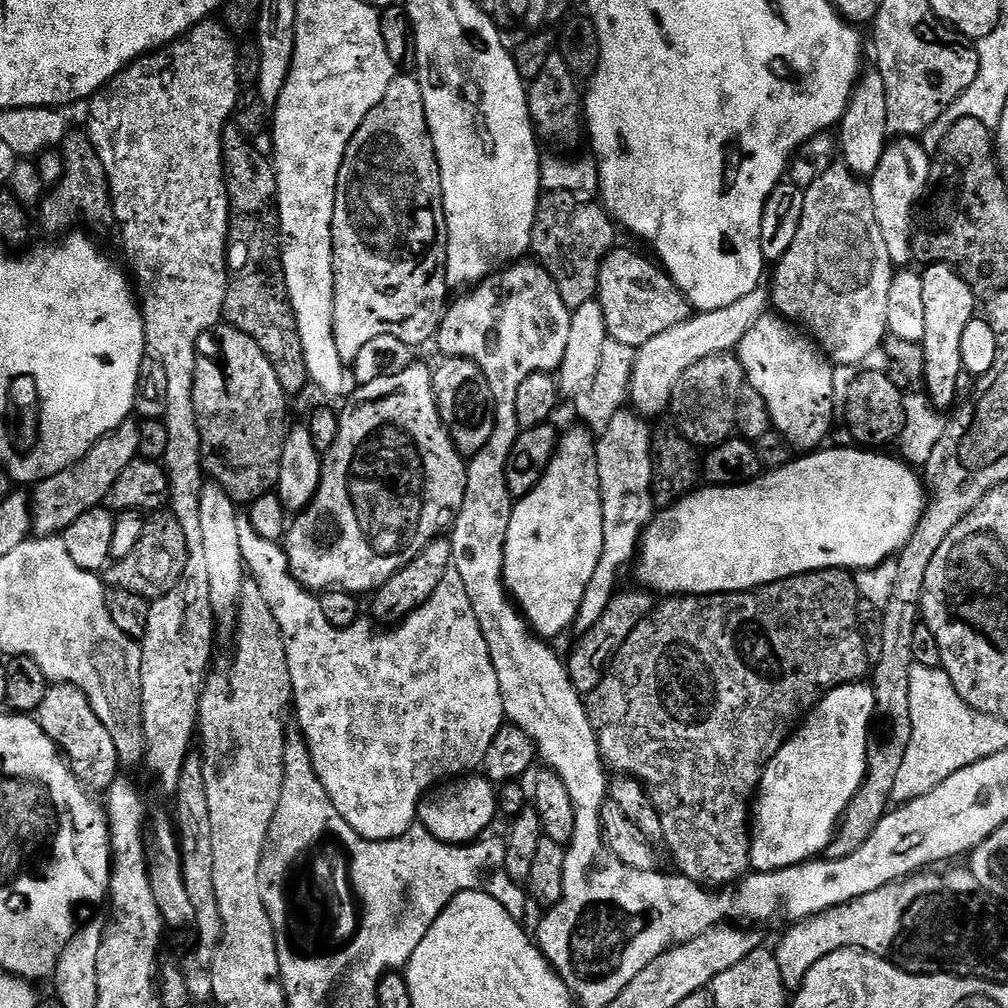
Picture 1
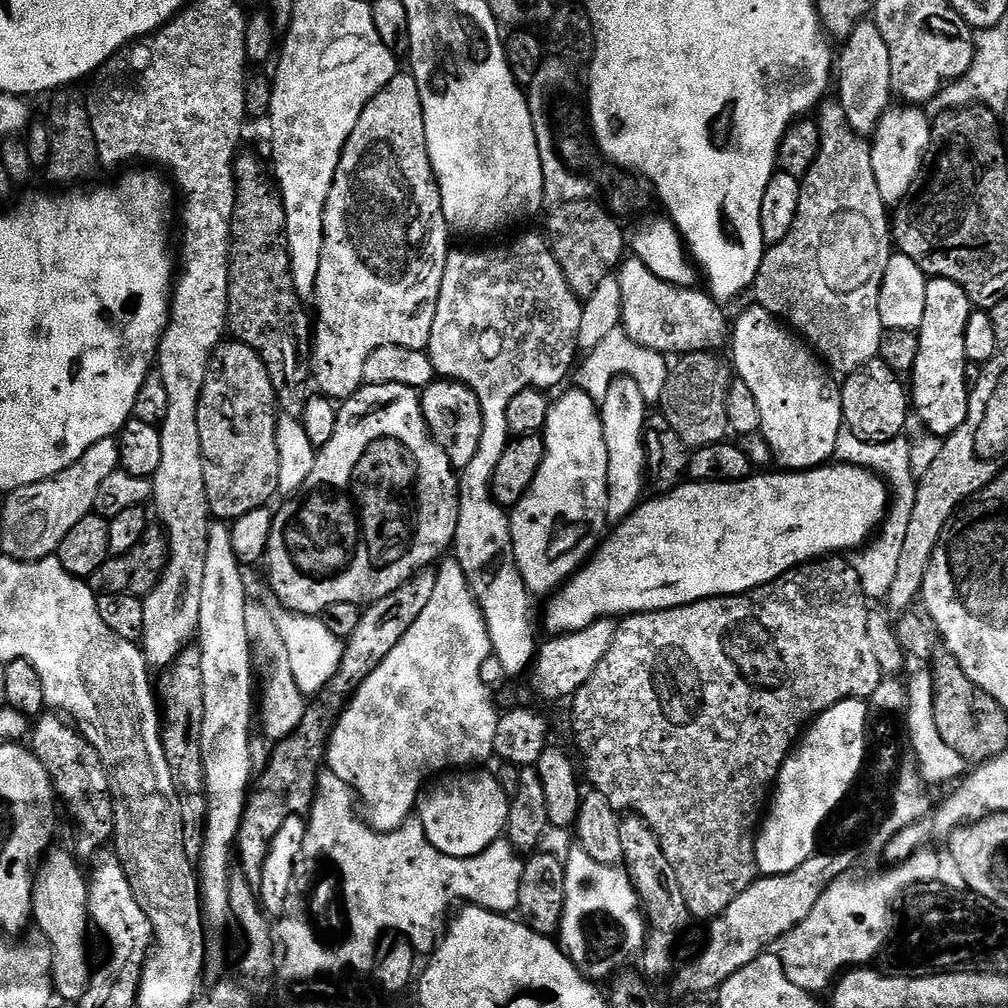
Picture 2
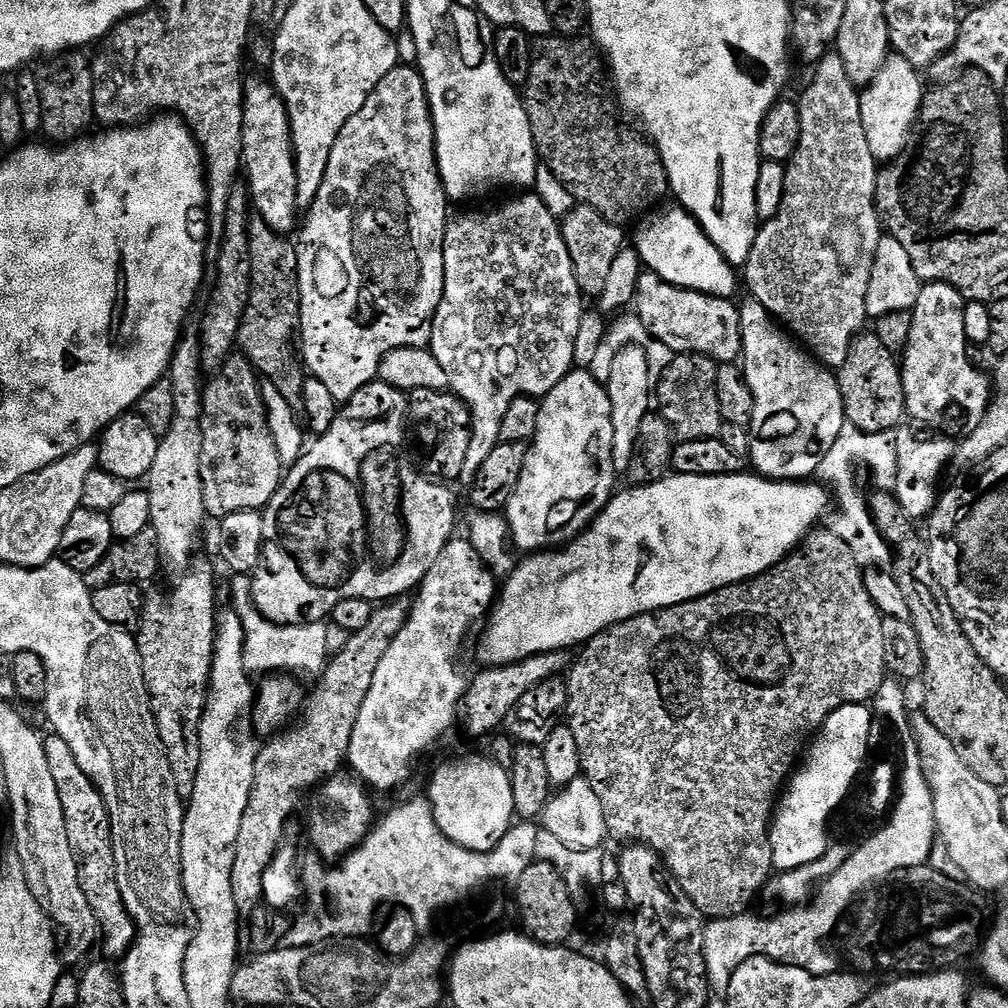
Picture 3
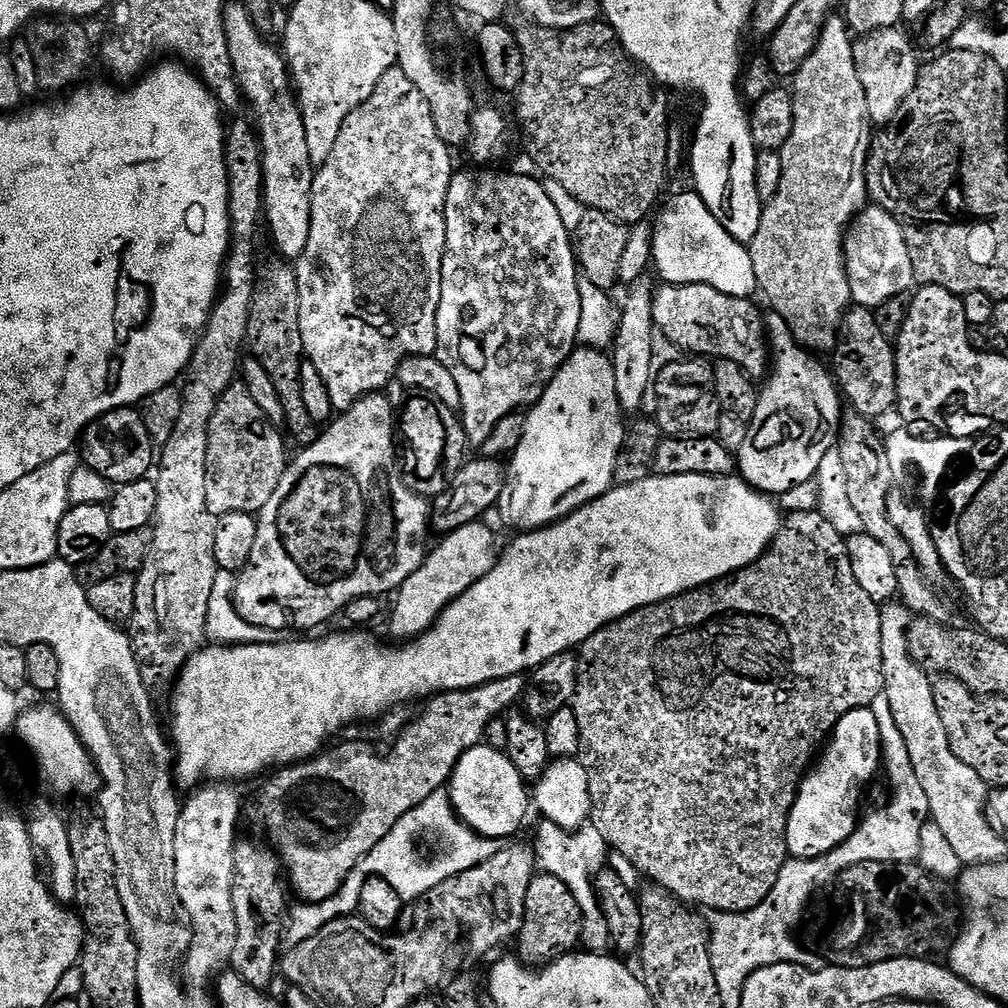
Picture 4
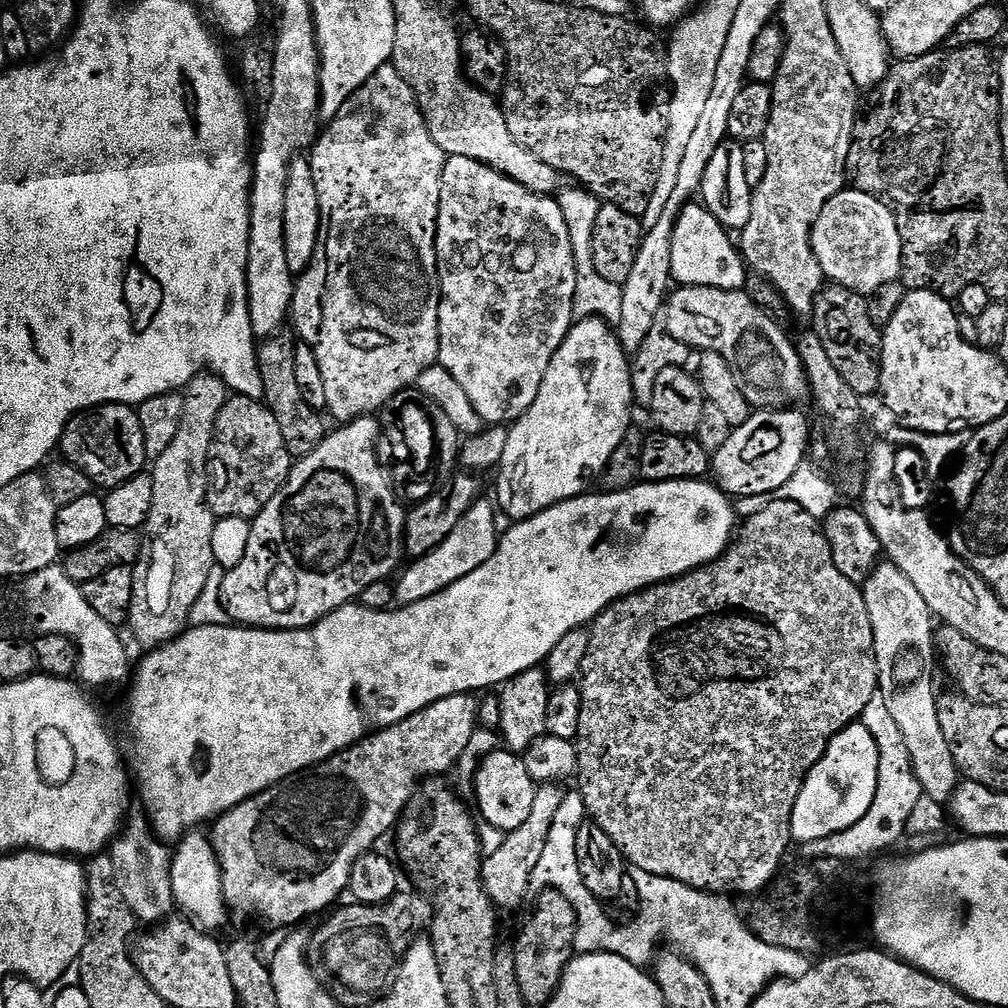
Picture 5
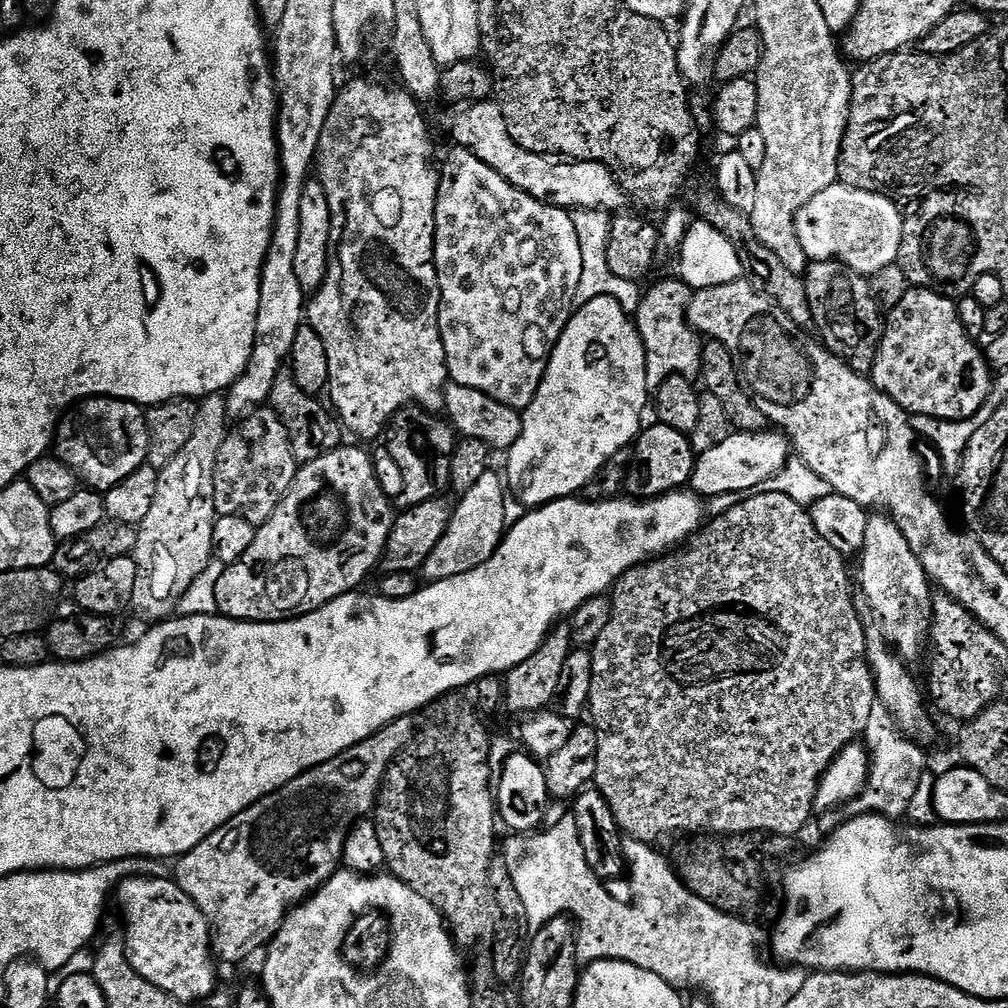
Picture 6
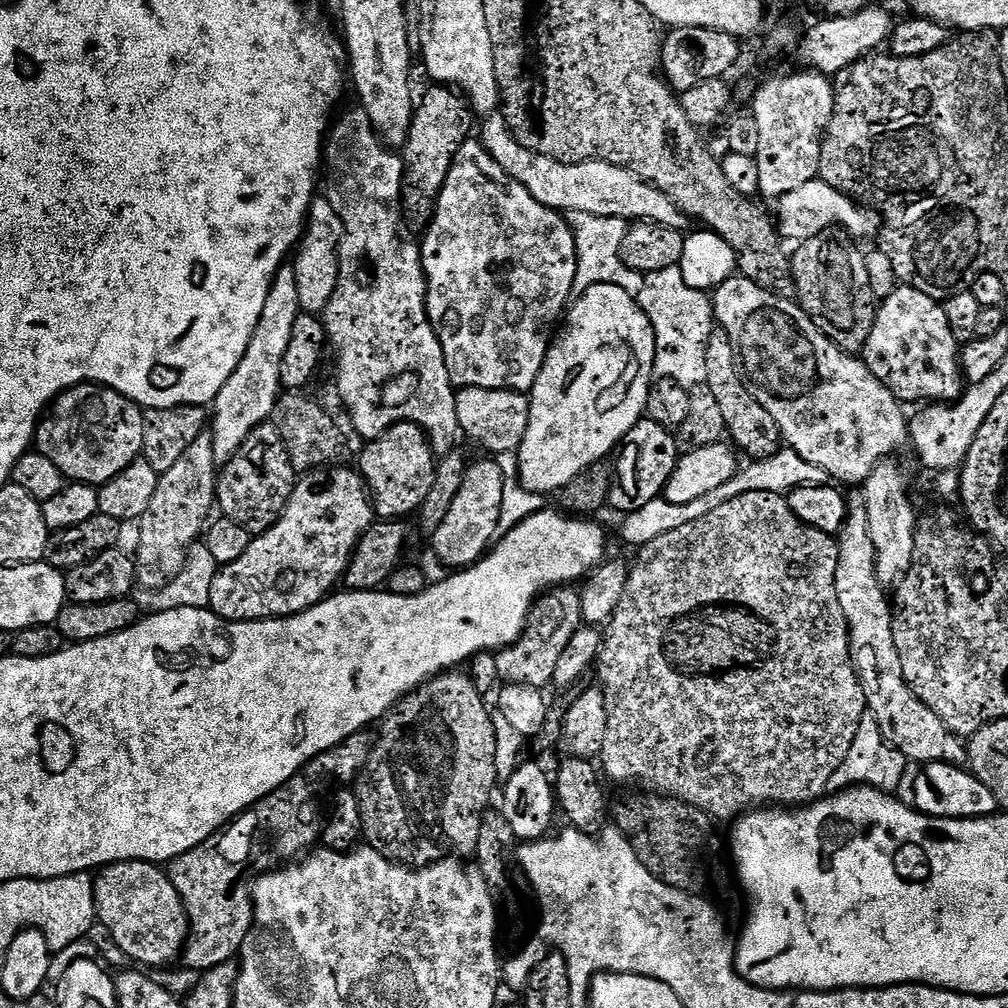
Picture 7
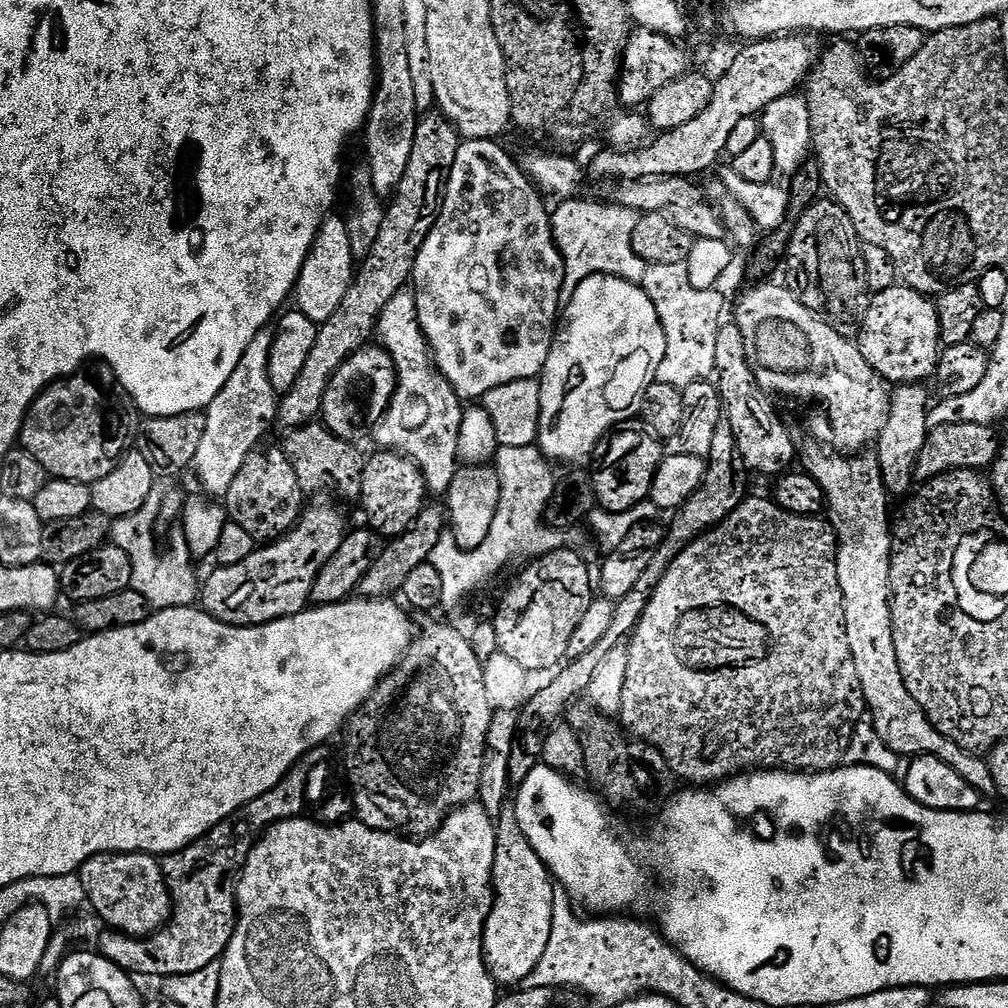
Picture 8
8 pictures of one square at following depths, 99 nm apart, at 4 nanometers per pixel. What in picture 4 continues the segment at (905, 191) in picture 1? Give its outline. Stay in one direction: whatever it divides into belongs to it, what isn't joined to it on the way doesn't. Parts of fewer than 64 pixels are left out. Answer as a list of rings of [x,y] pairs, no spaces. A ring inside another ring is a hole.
[[[894,27],[870,32],[857,39],[852,46],[858,78],[862,82],[862,90],[866,90],[868,118],[873,125],[876,123],[876,126],[892,123],[896,111],[916,85],[916,52],[900,31],[899,27]]]

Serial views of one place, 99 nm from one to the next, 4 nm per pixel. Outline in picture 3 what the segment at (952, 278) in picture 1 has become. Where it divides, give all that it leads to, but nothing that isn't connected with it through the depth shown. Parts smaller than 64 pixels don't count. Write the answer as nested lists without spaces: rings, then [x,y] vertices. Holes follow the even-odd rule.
[[[928,282],[921,287],[920,297],[912,309],[912,329],[910,342],[902,353],[900,377],[904,387],[904,407],[907,415],[912,416],[920,424],[929,424],[937,428],[937,433],[948,438],[963,438],[978,430],[978,422],[988,412],[988,405],[994,395],[993,385],[972,365],[968,357],[970,345],[966,338],[966,330],[962,326],[965,298],[961,292],[949,284]]]

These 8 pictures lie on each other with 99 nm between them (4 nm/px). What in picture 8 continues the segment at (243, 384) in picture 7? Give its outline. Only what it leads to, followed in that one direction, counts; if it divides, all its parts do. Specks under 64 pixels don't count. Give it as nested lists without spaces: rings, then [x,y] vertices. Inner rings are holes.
[[[265,330],[254,334],[254,342],[246,346],[242,362],[230,374],[226,386],[208,403],[206,409],[206,434],[202,434],[202,443],[198,445],[198,454],[194,465],[196,480],[200,483],[199,491],[208,498],[222,498],[230,490],[242,462],[255,448],[261,447],[268,427],[273,427],[276,418],[278,394],[270,386],[268,363],[272,332]]]

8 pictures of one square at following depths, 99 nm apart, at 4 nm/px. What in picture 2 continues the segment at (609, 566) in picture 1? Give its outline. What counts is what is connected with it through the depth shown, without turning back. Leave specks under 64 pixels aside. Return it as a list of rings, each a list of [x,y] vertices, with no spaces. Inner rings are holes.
[[[628,376],[617,377],[614,382],[611,383],[610,389],[608,389],[606,398],[600,402],[601,416],[603,418],[603,434],[606,436],[607,444],[607,514],[608,519],[611,523],[617,524],[624,520],[625,517],[629,516],[630,513],[637,507],[641,500],[643,499],[644,494],[642,494],[643,488],[646,488],[646,469],[647,469],[647,460],[645,458],[645,446],[644,446],[644,429],[647,428],[647,417],[650,412],[648,401],[645,398],[645,395],[642,394],[641,387],[638,386],[638,382],[634,382],[633,379],[630,379]]]

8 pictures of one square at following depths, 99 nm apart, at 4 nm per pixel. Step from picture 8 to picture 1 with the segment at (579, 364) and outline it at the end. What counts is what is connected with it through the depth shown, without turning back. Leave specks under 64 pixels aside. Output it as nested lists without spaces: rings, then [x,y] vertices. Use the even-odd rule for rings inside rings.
[[[587,427],[572,428],[559,437],[556,456],[542,482],[515,501],[504,551],[504,584],[533,632],[541,638],[560,636],[576,622],[586,586],[590,583],[603,550],[603,510],[598,476],[598,458],[593,433]]]

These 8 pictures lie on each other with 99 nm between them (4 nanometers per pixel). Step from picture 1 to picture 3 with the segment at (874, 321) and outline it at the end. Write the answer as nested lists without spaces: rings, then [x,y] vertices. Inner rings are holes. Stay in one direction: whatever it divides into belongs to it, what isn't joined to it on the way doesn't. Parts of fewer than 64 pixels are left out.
[[[829,54],[821,58],[815,65],[812,81],[808,89],[798,96],[800,117],[802,118],[802,134],[798,140],[798,150],[794,150],[791,160],[786,167],[786,190],[782,194],[782,206],[774,218],[763,221],[759,225],[754,246],[750,250],[750,258],[742,266],[742,280],[748,283],[751,299],[762,302],[766,310],[772,315],[815,359],[825,368],[838,370],[846,362],[856,337],[865,331],[864,323],[870,320],[866,310],[866,294],[870,286],[870,274],[874,270],[874,258],[878,254],[878,242],[882,239],[882,221],[880,213],[876,211],[876,178],[878,175],[878,161],[874,154],[870,154],[870,146],[866,142],[866,130],[862,130],[862,110],[860,109],[860,92],[856,84],[850,82],[850,74],[846,74],[846,62],[838,54]]]

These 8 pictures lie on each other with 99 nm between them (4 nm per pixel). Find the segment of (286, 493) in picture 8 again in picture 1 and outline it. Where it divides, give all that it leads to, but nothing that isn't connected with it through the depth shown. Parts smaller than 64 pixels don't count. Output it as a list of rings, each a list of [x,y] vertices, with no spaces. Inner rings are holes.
[[[231,326],[215,329],[216,353],[213,356],[197,355],[194,370],[194,414],[198,422],[198,434],[202,438],[202,462],[205,473],[237,505],[251,506],[255,500],[273,491],[280,483],[282,474],[282,450],[286,450],[286,438],[290,421],[288,421],[288,404],[290,398],[274,374],[270,358],[246,334]]]

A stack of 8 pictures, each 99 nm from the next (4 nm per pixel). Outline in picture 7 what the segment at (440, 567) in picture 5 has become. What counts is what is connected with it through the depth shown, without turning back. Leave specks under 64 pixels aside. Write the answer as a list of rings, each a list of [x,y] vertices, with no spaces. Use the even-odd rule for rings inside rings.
[[[484,458],[469,463],[462,490],[458,490],[458,498],[450,506],[442,526],[430,537],[434,556],[448,570],[463,570],[473,567],[481,556],[493,547],[497,539],[499,528],[499,515],[502,514],[503,504],[503,472],[497,461]]]

